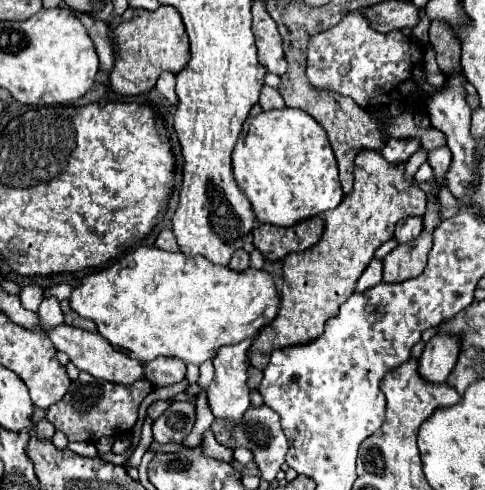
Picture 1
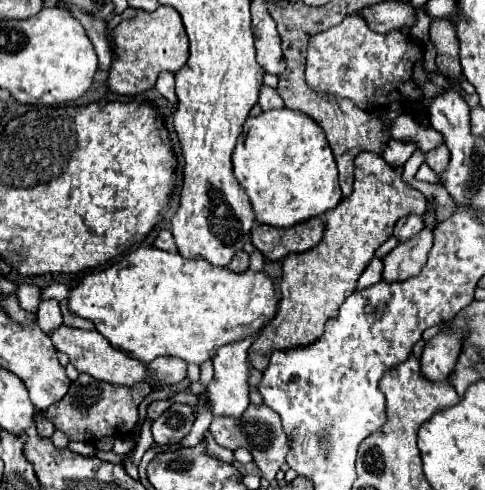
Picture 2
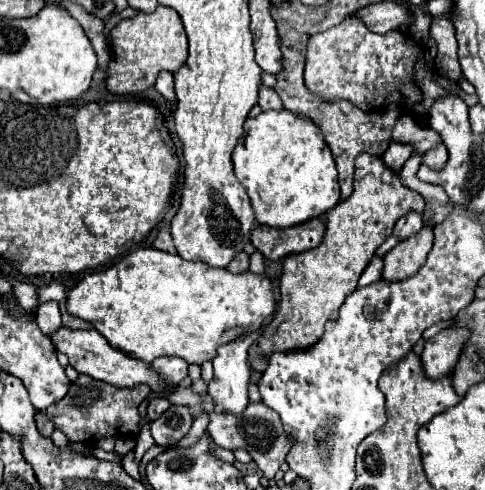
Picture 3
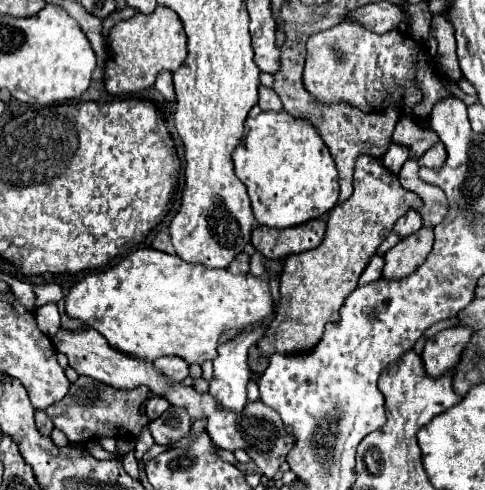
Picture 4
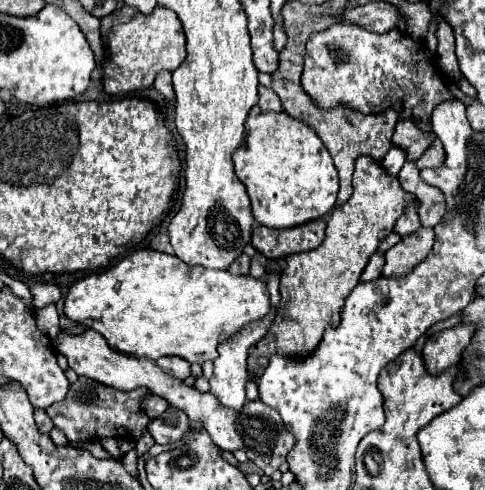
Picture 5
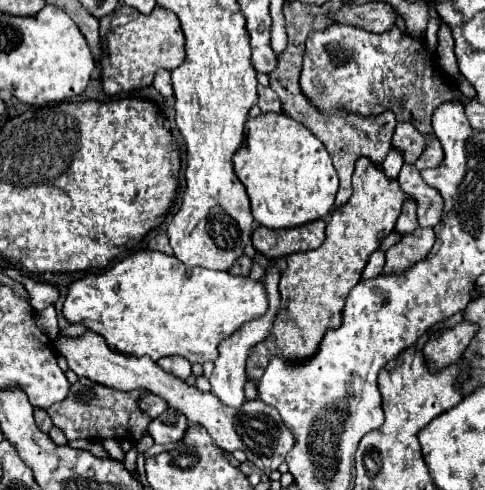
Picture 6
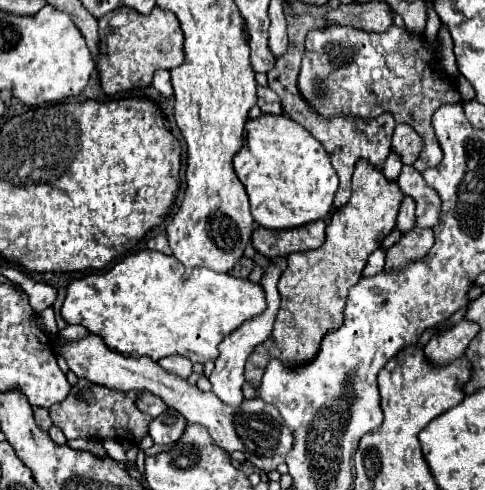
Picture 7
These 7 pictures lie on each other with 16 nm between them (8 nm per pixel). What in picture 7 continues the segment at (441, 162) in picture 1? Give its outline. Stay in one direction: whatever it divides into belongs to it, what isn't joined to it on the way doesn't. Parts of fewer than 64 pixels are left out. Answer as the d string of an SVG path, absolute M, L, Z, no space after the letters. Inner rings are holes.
M328 26L324 30L312 30L306 36L306 50L304 50L304 58L302 58L298 84L300 84L302 96L306 96L306 100L314 106L314 110L320 112L322 116L354 114L354 116L362 116L362 118L374 118L382 112L392 112L396 122L412 124L414 130L424 136L424 142L426 142L422 154L414 162L414 168L418 172L422 172L426 168L438 166L444 156L440 142L436 140L436 136L432 132L432 124L430 124L434 110L446 102L460 100L460 96L454 92L454 84L450 90L448 76L444 74L440 64L436 62L436 72L434 72L432 62L434 62L434 52L430 50L428 42L424 46L422 38L408 34L406 30L402 30L398 26L394 26L382 34L372 34L372 32L366 32L360 28L352 28L352 26Z

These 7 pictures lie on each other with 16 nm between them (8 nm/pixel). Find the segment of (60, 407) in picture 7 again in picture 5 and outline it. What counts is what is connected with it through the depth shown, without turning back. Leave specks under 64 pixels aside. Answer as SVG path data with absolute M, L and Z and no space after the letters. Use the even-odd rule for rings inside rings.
M80 376L78 382L70 386L70 392L66 394L66 398L52 404L46 412L52 418L54 426L60 428L70 442L100 440L100 438L112 438L112 436L138 440L142 430L150 422L150 418L140 412L140 404L146 396L148 396L148 388L116 390L96 380L90 380L86 376Z

